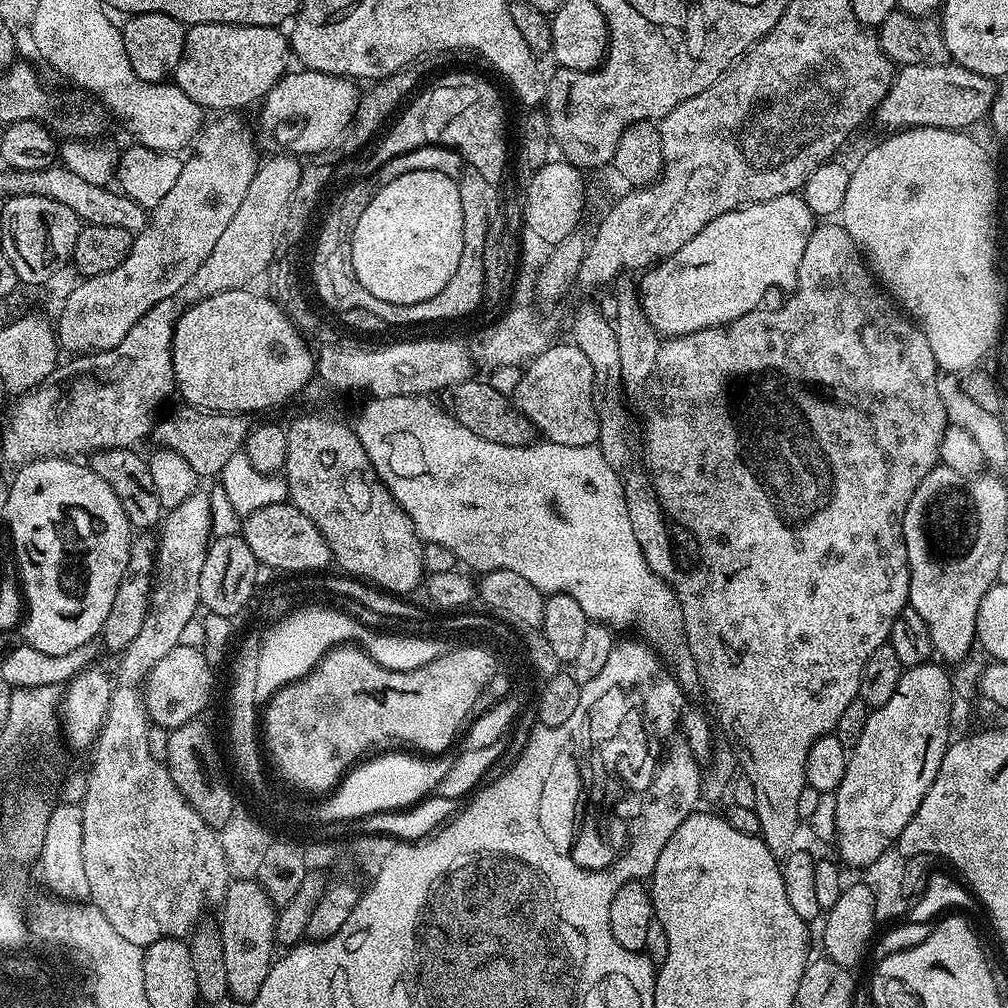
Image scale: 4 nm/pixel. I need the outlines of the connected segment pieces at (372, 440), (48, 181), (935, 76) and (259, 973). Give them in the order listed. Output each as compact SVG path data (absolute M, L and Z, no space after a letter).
M382 396L369 399L369 401L369 404L361 410L360 417L357 418L356 424L354 423L356 437L358 438L358 442L362 442L364 452L368 455L368 461L372 464L372 469L375 470L378 479L386 485L390 490L390 494L402 506L402 510L410 518L414 530L420 536L420 539L424 544L441 544L442 546L446 546L446 550L453 552L457 561L459 561L465 569L471 570L473 573L483 574L486 572L493 572L496 568L501 568L502 570L514 570L514 574L522 574L522 578L526 578L526 582L533 584L534 587L542 593L551 594L553 592L561 592L562 594L566 594L570 598L574 598L574 602L578 602L578 606L582 606L582 610L588 615L589 621L606 624L613 630L628 628L631 624L637 624L642 631L652 632L652 636L656 640L662 638L672 640L675 636L677 639L678 633L682 628L682 621L680 619L680 601L672 592L671 586L665 584L664 580L659 577L658 572L653 571L653 565L648 564L646 556L644 556L642 550L639 549L638 541L634 538L633 527L630 526L629 512L626 511L626 499L623 494L623 484L619 480L618 474L616 474L614 470L610 468L609 463L605 461L602 456L602 450L598 448L596 444L591 444L590 446L558 446L557 444L550 444L547 442L533 442L527 446L502 446L498 442L486 442L486 438L478 438L478 434L473 434L470 430L466 430L466 426L462 426L462 422L458 422L452 417L451 412L445 410L441 405L440 409L438 405L431 404L431 399L429 399L428 396Z
M53 166L38 170L18 170L8 167L8 197L9 196L37 196L50 198L54 202L62 202L62 206L70 206L74 214L84 224L94 226L118 226L122 230L133 234L141 232L148 225L149 213L130 197L114 190L111 187L94 185L78 178L63 166Z
M947 63L938 66L905 64L892 77L892 85L886 90L882 102L876 108L874 120L884 130L905 128L954 128L971 129L971 124L983 121L992 100L996 97L997 85L993 77L974 74L960 64Z
M236 878L231 881L224 895L223 904L219 905L220 925L218 931L222 938L222 954L226 958L226 982L228 996L241 1000L244 1006L251 1005L270 974L276 943L277 905L272 903L266 890L255 878Z

